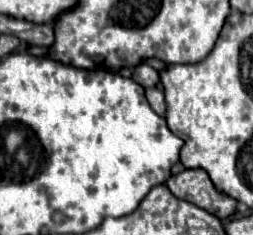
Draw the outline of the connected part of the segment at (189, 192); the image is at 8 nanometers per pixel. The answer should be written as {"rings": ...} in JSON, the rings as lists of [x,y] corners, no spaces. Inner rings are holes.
{"rings":[[[190,168],[176,176],[172,176],[168,182],[170,192],[186,202],[196,204],[198,208],[222,218],[228,218],[236,210],[236,200],[218,192],[208,178],[206,170],[202,168]]]}

